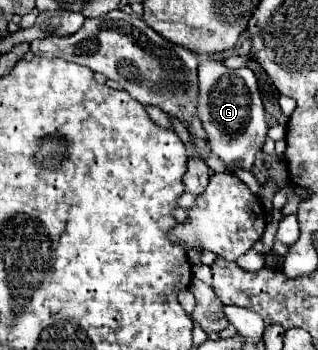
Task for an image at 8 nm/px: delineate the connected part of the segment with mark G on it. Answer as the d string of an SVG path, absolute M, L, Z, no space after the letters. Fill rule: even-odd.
M207 60L199 64L199 92L197 92L197 116L207 134L211 152L219 156L227 172L251 170L257 152L261 152L267 140L267 120L257 88L257 78L249 68L231 70L221 62Z

